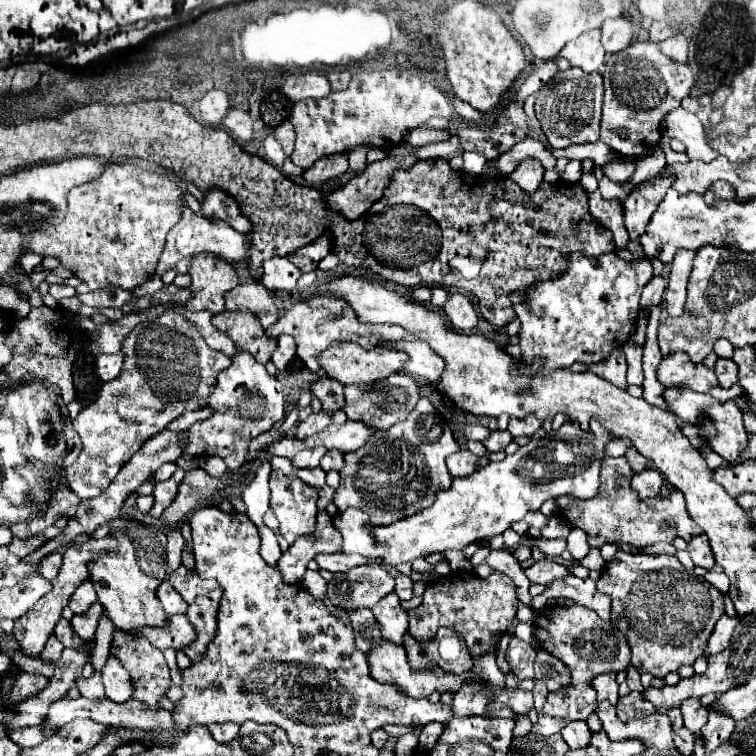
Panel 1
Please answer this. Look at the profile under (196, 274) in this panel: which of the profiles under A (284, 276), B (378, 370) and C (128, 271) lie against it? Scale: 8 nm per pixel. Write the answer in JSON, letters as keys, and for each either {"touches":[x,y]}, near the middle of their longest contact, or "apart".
{"A":"apart","B":"apart","C":"apart"}

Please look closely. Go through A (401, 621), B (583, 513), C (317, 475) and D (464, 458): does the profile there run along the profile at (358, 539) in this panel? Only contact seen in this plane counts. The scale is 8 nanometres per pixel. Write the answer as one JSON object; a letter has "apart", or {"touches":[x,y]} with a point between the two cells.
{"A":"apart","B":{"touches":[590,497]},"C":"apart","D":{"touches":[467,475]}}

